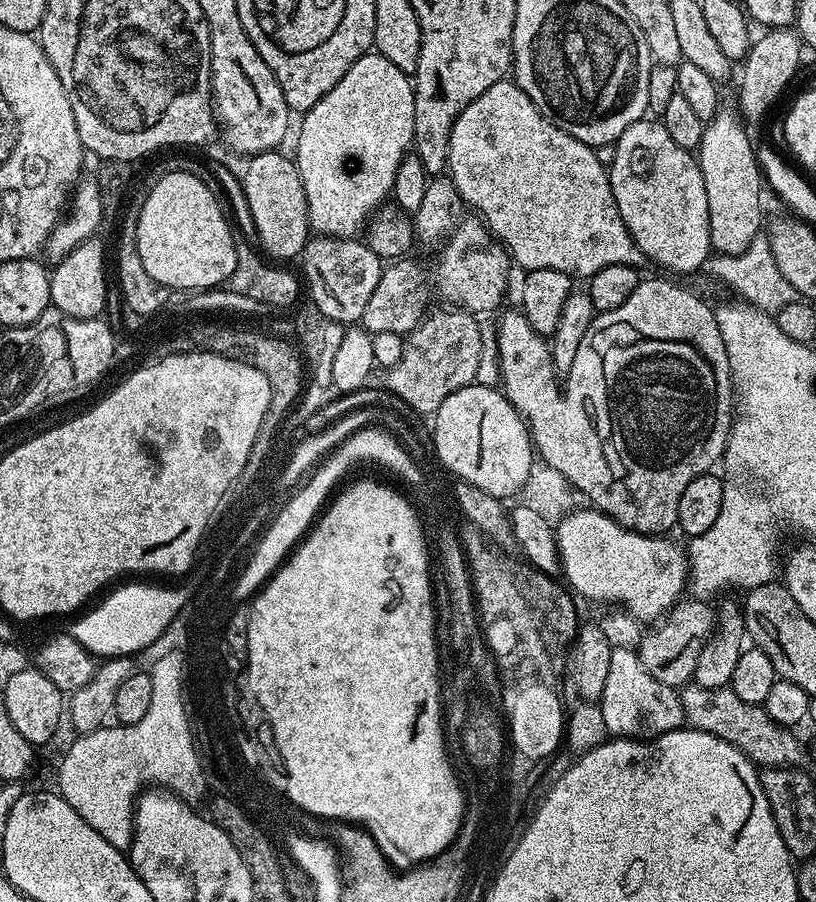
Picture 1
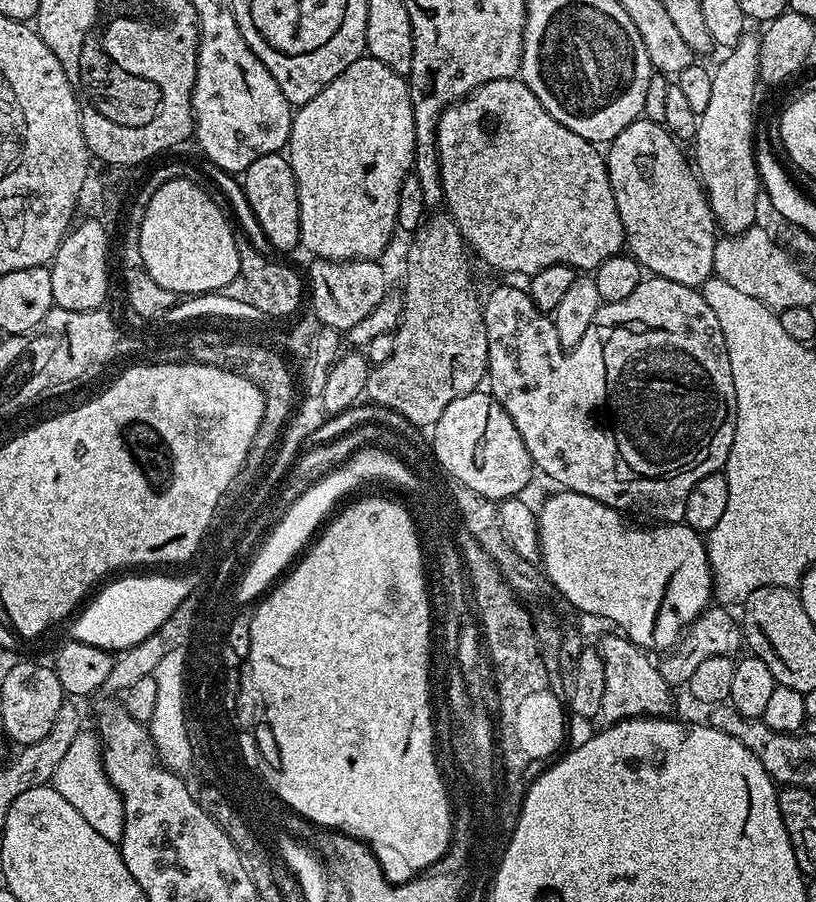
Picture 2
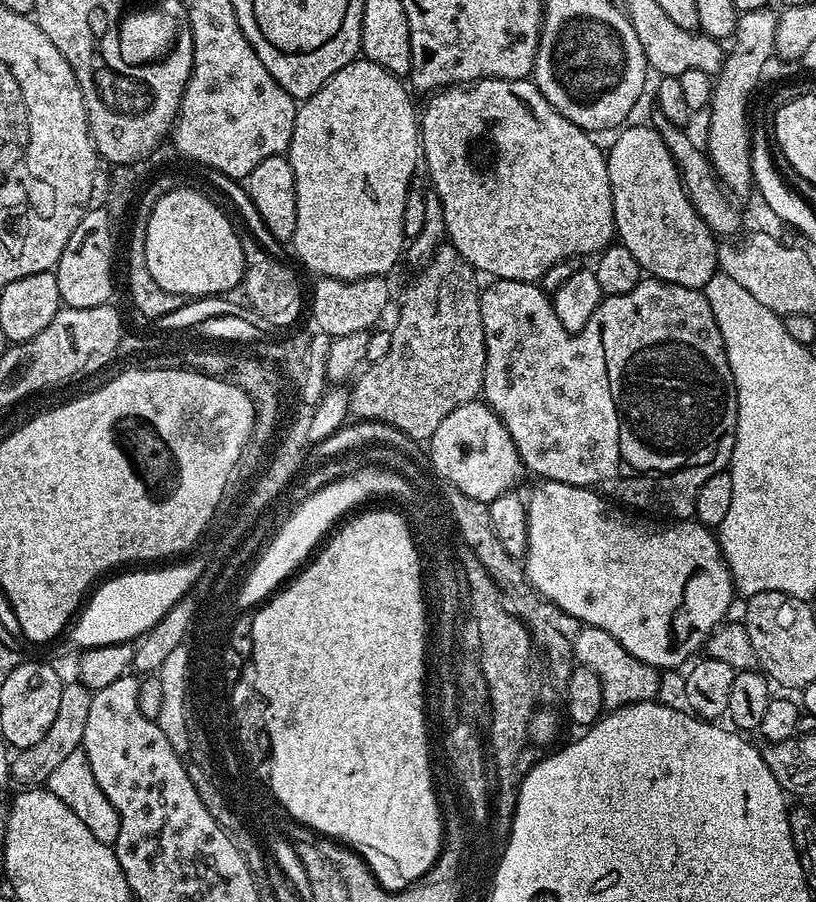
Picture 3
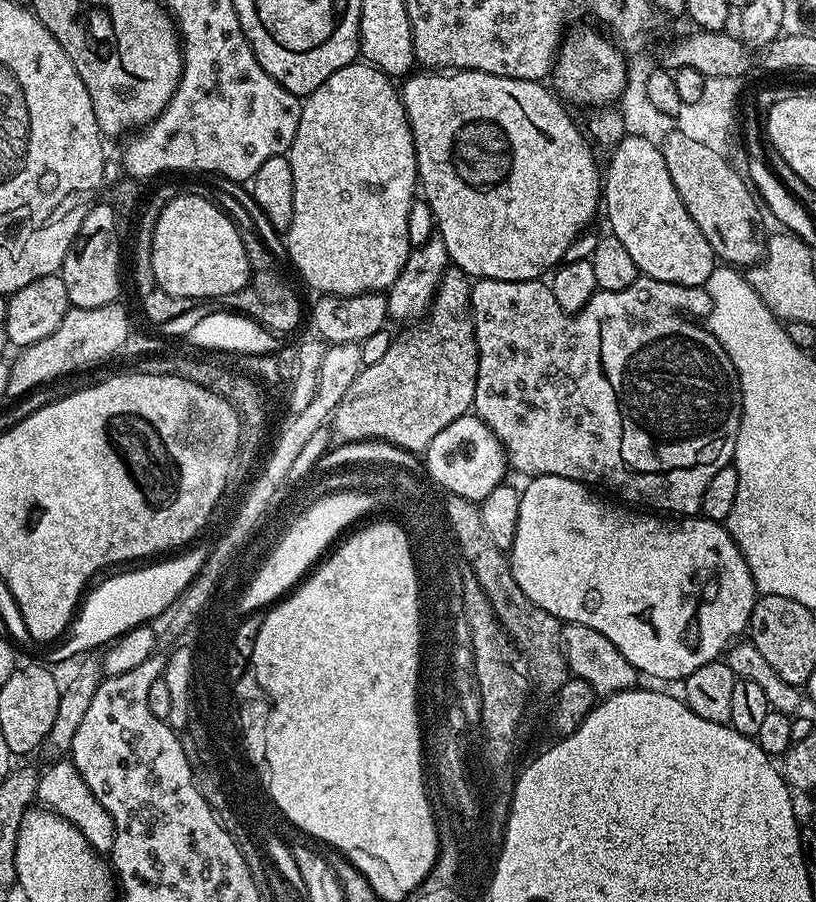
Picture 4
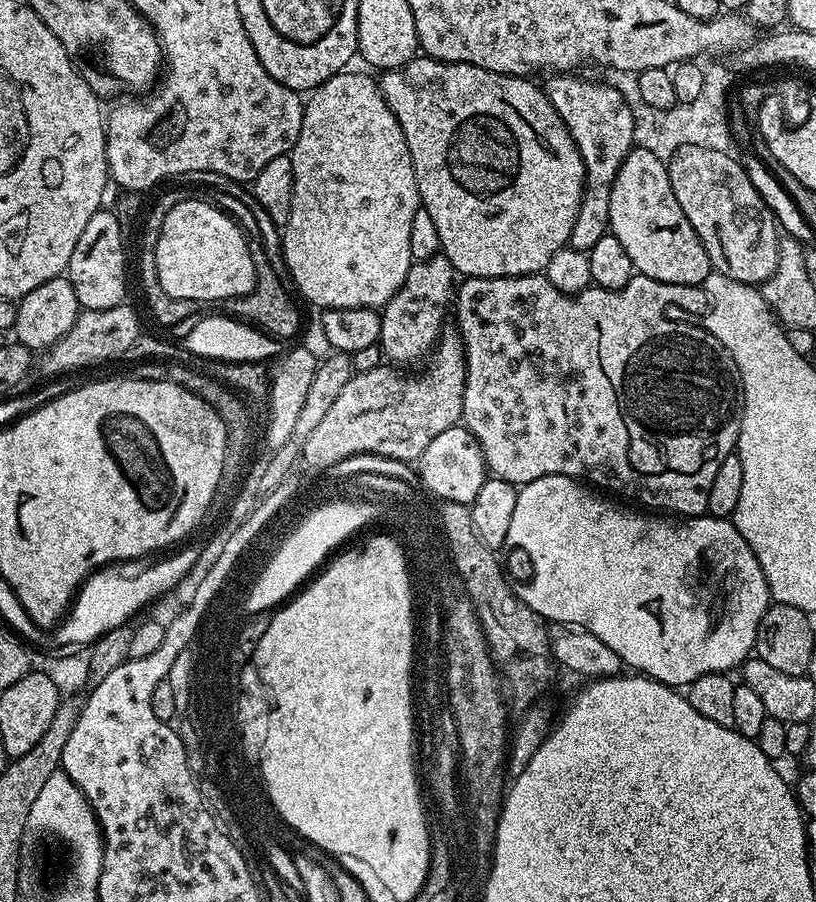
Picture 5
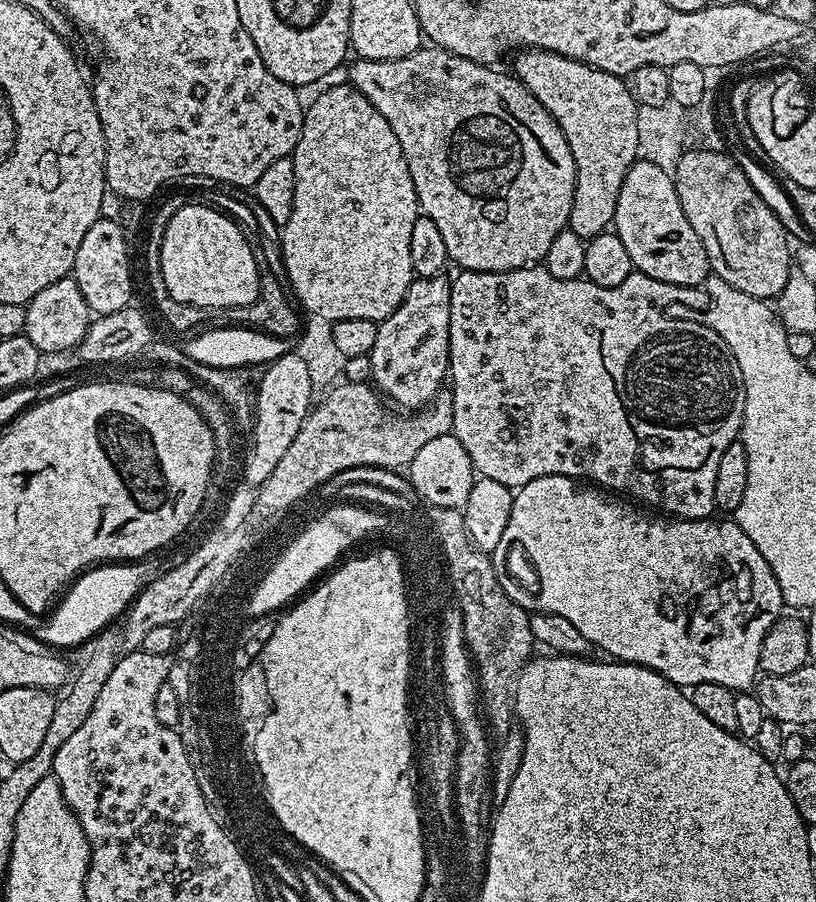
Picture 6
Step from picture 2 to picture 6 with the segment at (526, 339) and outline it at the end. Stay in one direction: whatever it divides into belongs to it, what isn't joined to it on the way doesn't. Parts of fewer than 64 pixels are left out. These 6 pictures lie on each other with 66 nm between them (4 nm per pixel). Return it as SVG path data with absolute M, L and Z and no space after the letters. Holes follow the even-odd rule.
M544 266L515 268L509 272L465 272L460 270L455 274L457 276L453 275L450 280L452 289L450 290L450 354L448 355L450 388L452 384L452 389L450 389L452 398L451 435L456 436L458 442L462 442L462 446L466 449L466 454L470 454L470 462L473 469L480 476L490 478L494 482L502 482L502 486L513 490L524 488L530 482L534 482L543 476L583 478L601 489L611 490L616 494L629 492L630 495L637 496L638 499L645 500L648 504L653 504L656 507L653 509L659 510L664 514L671 514L681 520L706 520L717 511L716 503L714 502L714 478L718 478L718 462L722 459L722 454L726 454L726 446L737 443L744 427L744 383L742 382L742 374L738 370L738 362L733 358L732 351L728 349L726 342L722 342L722 338L718 338L718 334L707 322L700 321L699 324L696 320L675 320L674 317L667 316L664 313L664 308L670 307L671 304L684 304L687 300L694 299L696 294L698 294L696 288L680 288L677 284L658 282L658 278L650 278L645 272L637 272L635 270L628 275L626 282L622 282L622 286L614 286L613 288L598 286L594 282L587 280L587 278L560 280L550 274Z

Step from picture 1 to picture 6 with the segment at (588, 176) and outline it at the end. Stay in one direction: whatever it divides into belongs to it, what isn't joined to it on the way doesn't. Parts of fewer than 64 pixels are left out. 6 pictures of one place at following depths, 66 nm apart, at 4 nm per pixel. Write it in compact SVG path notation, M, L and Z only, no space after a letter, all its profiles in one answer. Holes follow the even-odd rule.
M421 46L414 54L406 58L393 60L361 60L351 61L352 69L346 76L347 83L357 88L364 97L390 122L390 130L398 137L398 146L402 146L402 154L406 158L406 166L410 166L410 178L414 178L416 197L420 200L420 210L429 216L442 233L446 241L448 259L457 269L465 272L509 272L515 268L527 268L543 261L550 244L558 234L567 229L570 218L570 206L574 206L574 186L576 185L576 167L574 154L570 154L570 142L566 142L566 134L554 122L552 115L526 90L526 86L515 75L496 72L495 67L479 64L447 52L444 48Z

